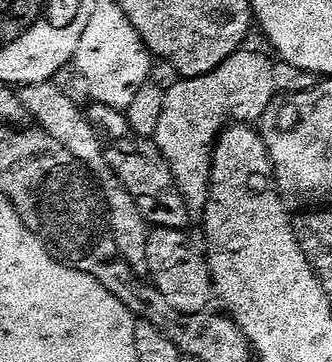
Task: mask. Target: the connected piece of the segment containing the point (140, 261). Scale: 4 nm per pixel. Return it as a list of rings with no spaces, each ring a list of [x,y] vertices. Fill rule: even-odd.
[[[53,81],[22,86],[19,94],[26,112],[37,118],[38,123],[36,124],[40,127],[40,130],[45,131],[51,137],[55,137],[55,141],[59,141],[68,151],[74,151],[84,163],[89,164],[90,168],[99,172],[99,182],[107,192],[109,219],[113,223],[115,241],[119,245],[121,258],[129,264],[134,272],[148,272],[147,241],[151,230],[150,224],[142,215],[141,210],[137,208],[137,203],[131,197],[131,193],[122,185],[121,178],[109,166],[106,144],[97,128],[89,122],[88,114],[74,101],[71,101],[65,93],[61,92]]]

